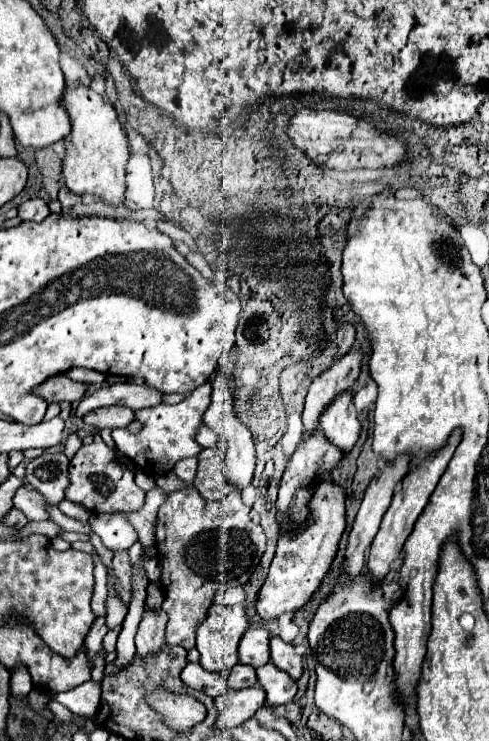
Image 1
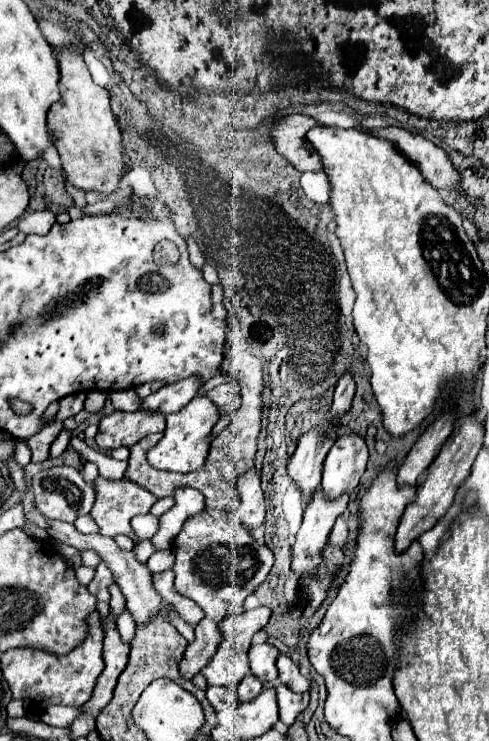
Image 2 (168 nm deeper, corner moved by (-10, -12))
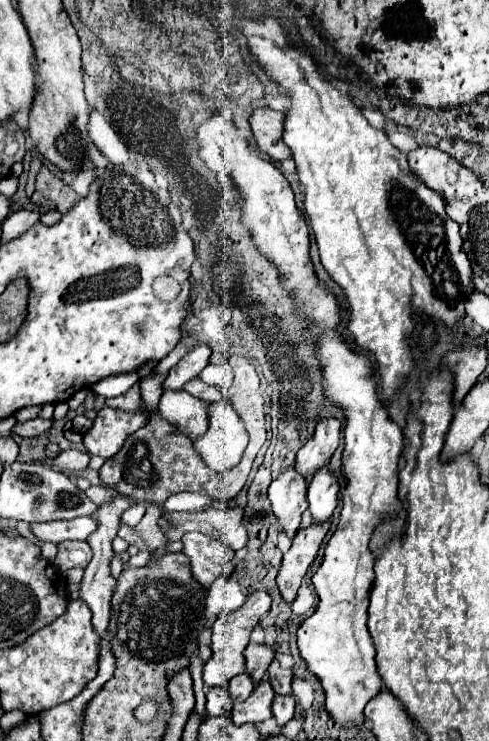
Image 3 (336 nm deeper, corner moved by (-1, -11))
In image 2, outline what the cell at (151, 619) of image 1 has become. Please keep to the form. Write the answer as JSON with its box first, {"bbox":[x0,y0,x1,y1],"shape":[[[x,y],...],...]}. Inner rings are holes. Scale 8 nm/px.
{"bbox":[49,520,161,624],"shape":[[[51,520],[49,524],[51,524],[49,534],[51,534],[55,540],[65,542],[65,544],[77,548],[77,550],[93,550],[93,552],[97,552],[97,554],[103,558],[103,562],[109,566],[115,582],[117,582],[119,588],[123,590],[123,596],[125,596],[125,600],[127,600],[127,608],[131,610],[131,614],[133,614],[133,618],[135,618],[137,624],[147,622],[153,614],[159,612],[159,608],[161,608],[161,596],[153,590],[149,568],[147,568],[145,564],[137,562],[135,552],[125,552],[125,550],[121,550],[121,548],[115,544],[113,538],[99,536],[99,534],[81,534],[81,532],[77,532],[77,528],[75,528],[73,524],[67,524],[67,522]]]}

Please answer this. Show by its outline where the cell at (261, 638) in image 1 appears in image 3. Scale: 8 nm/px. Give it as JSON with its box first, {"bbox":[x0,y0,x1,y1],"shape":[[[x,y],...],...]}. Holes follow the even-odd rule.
{"bbox":[244,643,274,683],"shape":[[[250,643],[244,651],[244,659],[246,659],[246,671],[248,675],[254,679],[254,683],[260,683],[268,665],[272,663],[274,659],[274,649],[268,647],[268,645],[256,645],[256,643]]]}

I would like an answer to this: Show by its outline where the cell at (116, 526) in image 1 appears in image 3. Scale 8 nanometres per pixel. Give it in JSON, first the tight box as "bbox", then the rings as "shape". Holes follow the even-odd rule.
{"bbox":[122,503,146,527],"shape":[[[138,503],[138,507],[130,507],[130,511],[124,511],[124,513],[122,513],[122,523],[130,525],[130,527],[136,527],[136,525],[142,521],[144,511],[146,511],[144,503]]]}

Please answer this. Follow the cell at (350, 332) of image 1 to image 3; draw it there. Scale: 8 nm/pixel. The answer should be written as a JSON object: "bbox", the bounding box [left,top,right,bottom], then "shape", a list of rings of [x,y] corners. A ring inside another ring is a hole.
{"bbox":[296,417,342,479],"shape":[[[322,417],[314,429],[312,439],[298,451],[296,455],[296,469],[310,479],[320,467],[326,465],[326,461],[332,457],[332,453],[338,447],[340,441],[340,429],[342,423],[338,417]]]}

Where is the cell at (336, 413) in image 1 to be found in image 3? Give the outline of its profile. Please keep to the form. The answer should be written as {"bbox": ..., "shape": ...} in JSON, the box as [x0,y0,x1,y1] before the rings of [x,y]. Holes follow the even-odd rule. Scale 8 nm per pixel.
{"bbox":[308,467,342,521],"shape":[[[322,467],[318,475],[312,475],[308,485],[308,501],[314,521],[326,521],[334,513],[340,489],[342,485],[330,467]]]}

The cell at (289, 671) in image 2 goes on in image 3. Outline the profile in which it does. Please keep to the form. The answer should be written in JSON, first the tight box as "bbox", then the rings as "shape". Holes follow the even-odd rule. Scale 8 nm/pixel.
{"bbox":[268,659,292,695],"shape":[[[274,659],[268,667],[268,679],[278,695],[290,695],[292,693],[292,669],[282,669],[280,663]]]}

